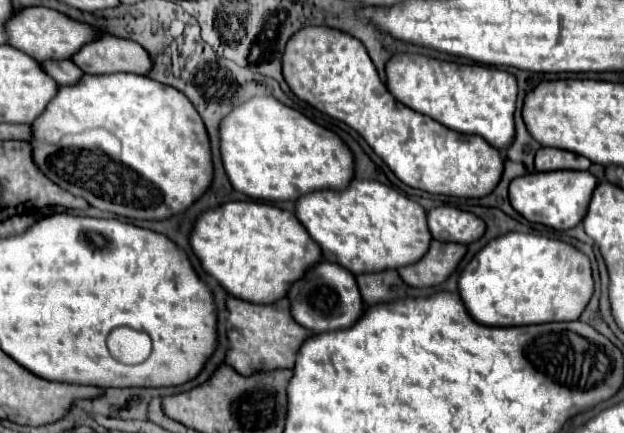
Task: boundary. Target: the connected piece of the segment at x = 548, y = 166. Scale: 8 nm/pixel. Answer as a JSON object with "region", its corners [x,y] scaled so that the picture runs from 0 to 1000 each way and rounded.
{"region":[[[864,342],[857,360],[857,393],[877,397],[877,393],[944,393],[947,370],[938,360],[918,356],[912,346],[896,342]]]}

